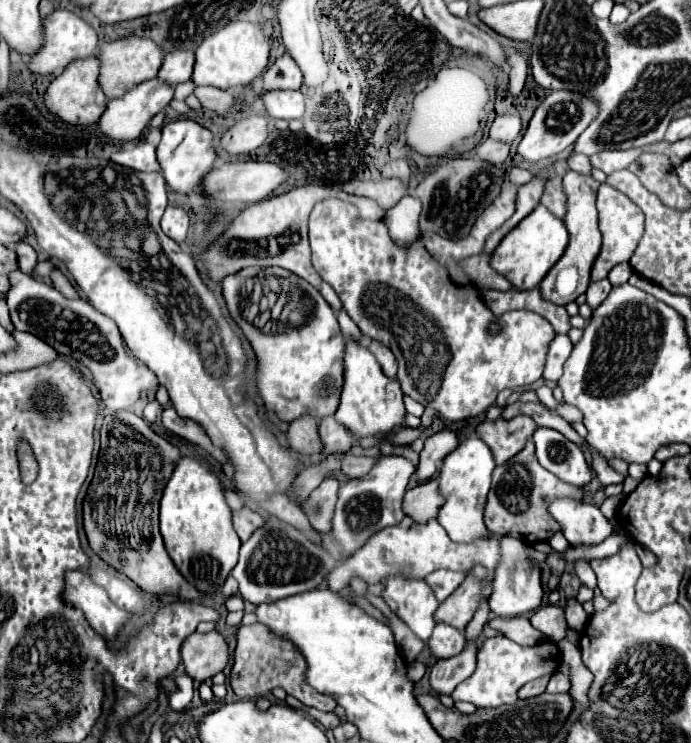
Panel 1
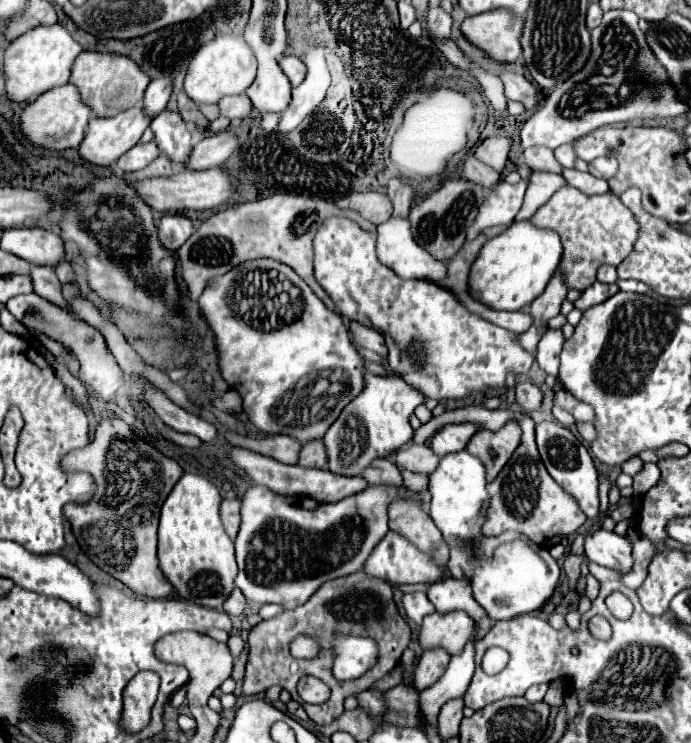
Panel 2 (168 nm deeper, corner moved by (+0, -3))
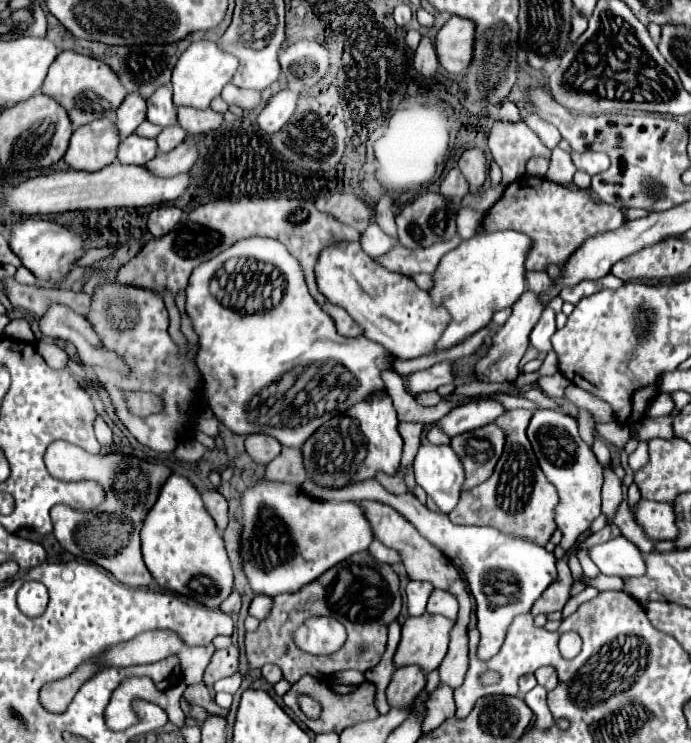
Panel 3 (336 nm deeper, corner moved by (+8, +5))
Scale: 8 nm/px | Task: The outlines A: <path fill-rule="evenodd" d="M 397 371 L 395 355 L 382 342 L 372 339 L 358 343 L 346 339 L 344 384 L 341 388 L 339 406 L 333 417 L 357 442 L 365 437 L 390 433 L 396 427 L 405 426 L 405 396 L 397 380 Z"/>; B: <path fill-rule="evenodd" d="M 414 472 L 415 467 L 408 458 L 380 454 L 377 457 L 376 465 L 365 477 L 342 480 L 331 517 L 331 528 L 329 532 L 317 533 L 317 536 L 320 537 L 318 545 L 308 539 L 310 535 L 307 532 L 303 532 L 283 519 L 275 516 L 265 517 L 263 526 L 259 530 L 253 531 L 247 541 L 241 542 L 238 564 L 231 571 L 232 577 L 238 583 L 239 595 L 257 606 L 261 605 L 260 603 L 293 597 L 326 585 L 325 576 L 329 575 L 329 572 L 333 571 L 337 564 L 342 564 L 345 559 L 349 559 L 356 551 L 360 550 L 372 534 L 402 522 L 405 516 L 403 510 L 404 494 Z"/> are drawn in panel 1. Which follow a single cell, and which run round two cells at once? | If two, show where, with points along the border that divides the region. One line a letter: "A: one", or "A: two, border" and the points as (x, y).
A: two, border (366, 342), (367, 348), (381, 370), (388, 377), (396, 378)
B: one

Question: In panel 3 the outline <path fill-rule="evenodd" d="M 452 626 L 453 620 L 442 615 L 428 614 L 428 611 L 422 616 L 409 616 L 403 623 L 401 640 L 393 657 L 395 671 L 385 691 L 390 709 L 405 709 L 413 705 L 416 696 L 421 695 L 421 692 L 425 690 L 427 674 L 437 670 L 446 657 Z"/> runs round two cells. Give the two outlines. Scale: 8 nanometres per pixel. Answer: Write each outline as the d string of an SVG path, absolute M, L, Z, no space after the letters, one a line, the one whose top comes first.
M442 615L409 616L401 626L401 640L395 650L395 669L418 666L426 675L437 670L446 657L453 620Z
M403 666L395 669L385 696L390 709L405 709L414 703L427 684L426 673L418 666Z

